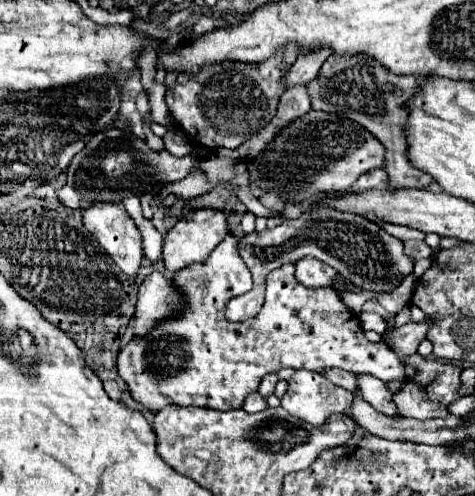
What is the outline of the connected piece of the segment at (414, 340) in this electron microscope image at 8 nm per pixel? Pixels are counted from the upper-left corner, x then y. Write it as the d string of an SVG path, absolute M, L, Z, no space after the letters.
M424 318L422 322L408 322L390 334L390 342L394 342L394 352L402 358L402 354L414 354L418 344L426 338L428 330L434 326L432 318Z

